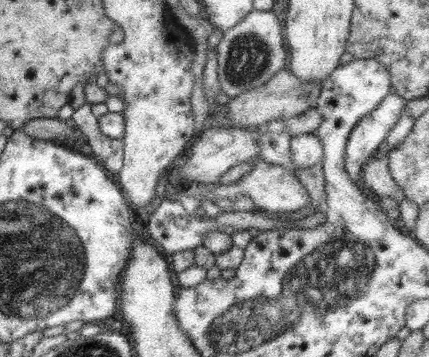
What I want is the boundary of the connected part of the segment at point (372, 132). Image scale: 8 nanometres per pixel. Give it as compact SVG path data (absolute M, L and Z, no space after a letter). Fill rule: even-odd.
M394 93L386 95L371 113L359 119L349 134L343 166L349 180L357 183L357 187L366 194L368 190L358 181L361 167L377 151L380 143L385 141L406 102L407 100Z

